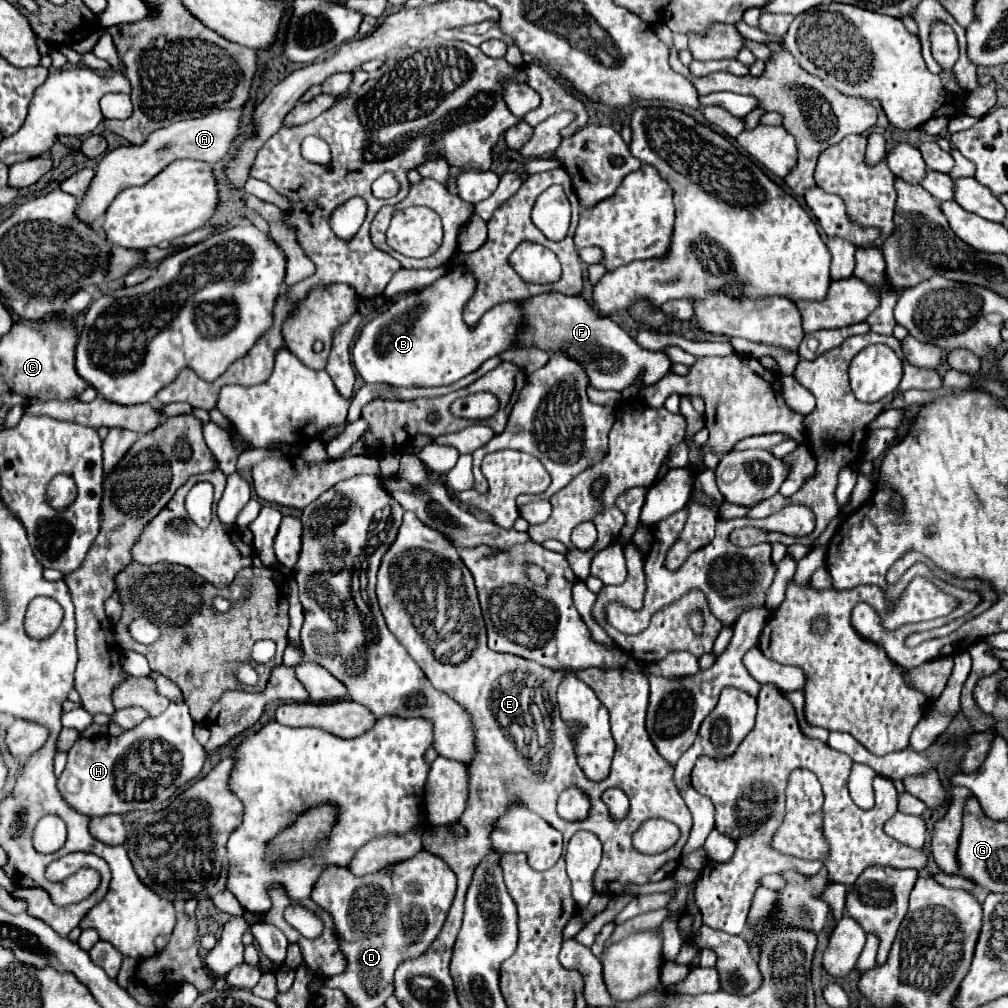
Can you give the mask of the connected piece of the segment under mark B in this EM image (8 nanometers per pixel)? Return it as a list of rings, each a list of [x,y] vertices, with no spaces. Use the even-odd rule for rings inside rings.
[[[460,264],[430,286],[396,300],[364,324],[354,344],[354,366],[368,368],[370,384],[444,386],[472,374],[488,358],[514,350],[514,340],[522,332],[520,302],[498,304],[482,316],[476,328],[468,328],[462,320],[462,310],[474,290],[474,274],[470,274],[468,266]]]

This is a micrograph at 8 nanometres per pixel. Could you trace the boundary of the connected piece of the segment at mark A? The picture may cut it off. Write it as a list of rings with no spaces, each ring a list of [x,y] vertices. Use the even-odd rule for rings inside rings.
[[[242,108],[220,110],[220,112],[208,114],[204,118],[190,118],[190,120],[174,122],[168,128],[154,130],[142,146],[118,146],[118,148],[114,148],[98,164],[96,176],[94,176],[86,196],[80,200],[78,218],[82,222],[88,222],[90,226],[96,226],[98,218],[106,212],[106,208],[112,204],[112,200],[124,188],[142,186],[144,182],[152,180],[162,168],[166,168],[174,160],[192,158],[192,160],[204,160],[208,164],[214,164],[214,162],[226,158],[232,142],[236,140],[238,132],[240,132],[240,116],[242,116]]]

